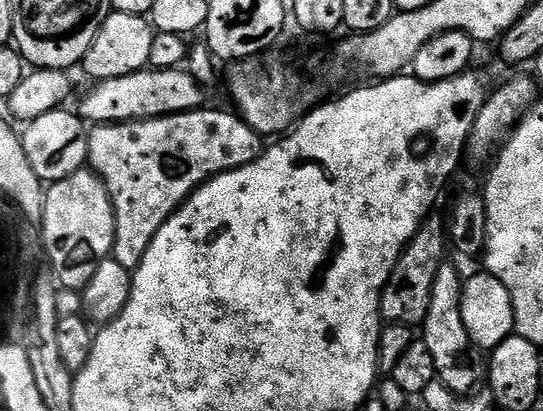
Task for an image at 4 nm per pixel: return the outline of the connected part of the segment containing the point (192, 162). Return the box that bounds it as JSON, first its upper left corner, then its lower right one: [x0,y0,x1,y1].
[88,108,266,272]

